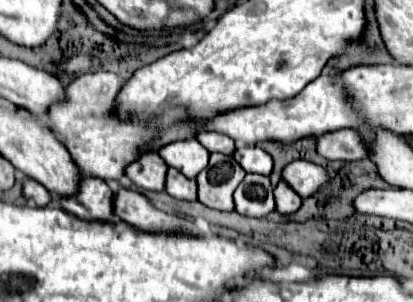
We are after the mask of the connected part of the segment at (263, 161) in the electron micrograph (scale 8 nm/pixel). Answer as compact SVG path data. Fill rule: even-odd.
M250 146L250 148L240 148L234 152L234 160L246 170L246 172L254 172L254 174L264 174L268 176L272 172L272 158L268 152L264 152L258 146Z

